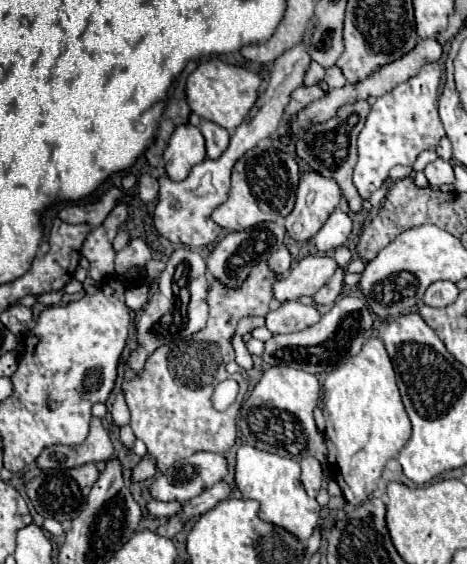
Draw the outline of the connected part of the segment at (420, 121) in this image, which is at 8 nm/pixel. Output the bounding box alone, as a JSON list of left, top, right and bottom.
[353,63,445,201]

